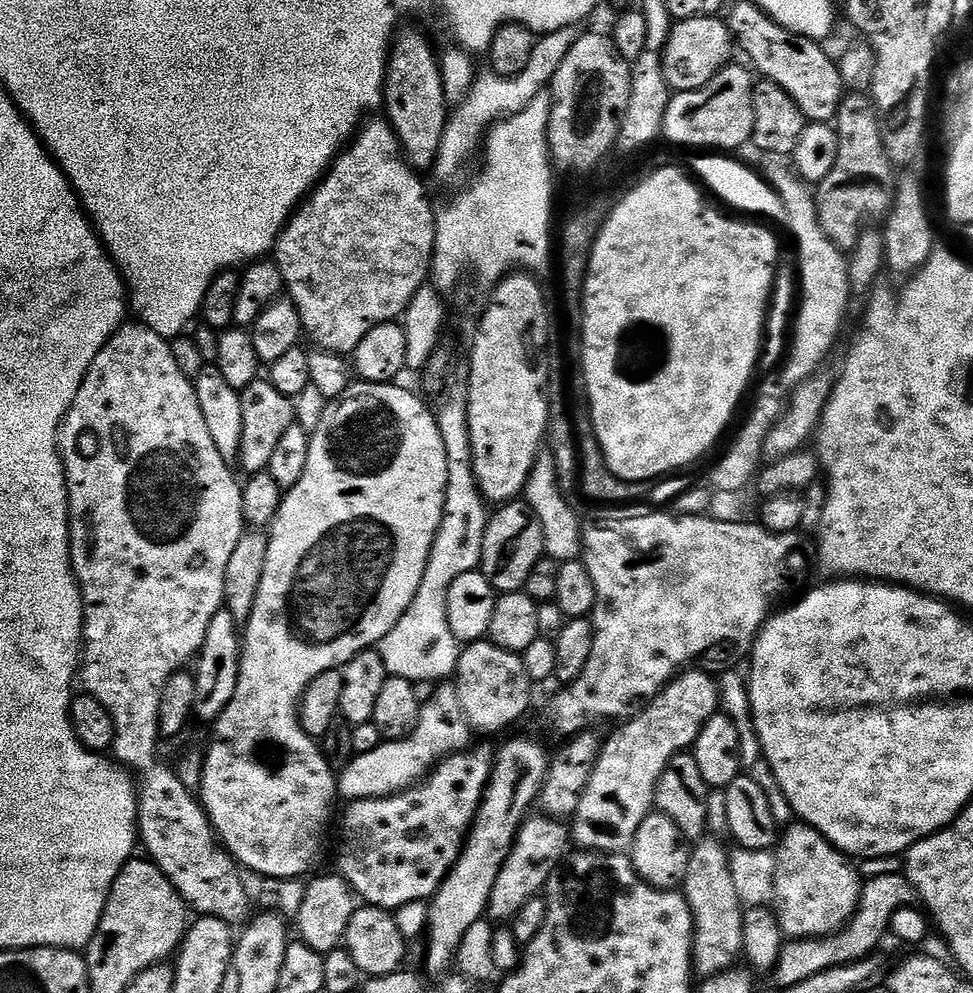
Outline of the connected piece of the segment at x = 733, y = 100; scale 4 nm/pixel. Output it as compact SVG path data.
M735 64L722 69L706 86L693 92L677 92L671 97L664 118L663 139L684 148L696 148L692 150L732 150L728 148L740 148L751 141L756 105L753 73Z

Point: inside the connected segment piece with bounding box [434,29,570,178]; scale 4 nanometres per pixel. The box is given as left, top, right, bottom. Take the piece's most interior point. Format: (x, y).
(492, 97)

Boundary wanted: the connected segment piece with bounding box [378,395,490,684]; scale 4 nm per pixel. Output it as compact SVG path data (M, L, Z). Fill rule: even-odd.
M463 395L454 397L437 417L447 454L447 502L435 545L428 559L422 585L402 618L378 645L389 675L404 677L412 683L440 682L454 673L460 657L460 643L450 628L446 602L455 578L475 571L482 554L485 526L489 521L486 500L475 472L472 439L469 434L467 401Z

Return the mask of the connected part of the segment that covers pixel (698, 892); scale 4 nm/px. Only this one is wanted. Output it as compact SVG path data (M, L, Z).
M705 838L691 849L688 857L688 870L682 877L683 893L688 897L688 904L692 908L692 914L696 921L696 939L694 941L694 968L701 977L715 976L737 963L736 955L743 953L744 949L744 921L745 909L742 907L737 887L734 886L734 874L732 873L732 857L729 849L724 849L720 840Z

